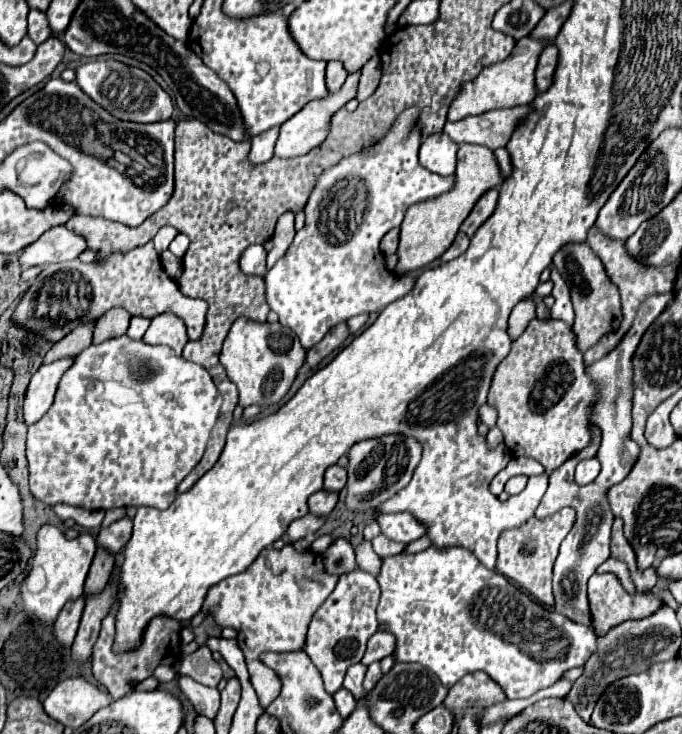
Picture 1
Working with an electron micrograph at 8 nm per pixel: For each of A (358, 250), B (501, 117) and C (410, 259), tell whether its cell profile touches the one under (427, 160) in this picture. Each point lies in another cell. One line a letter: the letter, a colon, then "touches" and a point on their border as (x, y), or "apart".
A: touches (436, 173)
B: touches (450, 137)
C: touches (456, 159)

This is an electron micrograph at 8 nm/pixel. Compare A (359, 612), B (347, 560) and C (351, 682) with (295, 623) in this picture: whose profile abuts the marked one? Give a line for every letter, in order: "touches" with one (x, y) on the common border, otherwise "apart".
A: touches (317, 609)
B: touches (325, 570)
C: apart

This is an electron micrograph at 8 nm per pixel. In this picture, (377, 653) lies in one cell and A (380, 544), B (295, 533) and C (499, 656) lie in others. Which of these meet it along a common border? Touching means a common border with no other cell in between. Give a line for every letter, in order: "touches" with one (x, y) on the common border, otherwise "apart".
A: apart
B: apart
C: touches (394, 638)

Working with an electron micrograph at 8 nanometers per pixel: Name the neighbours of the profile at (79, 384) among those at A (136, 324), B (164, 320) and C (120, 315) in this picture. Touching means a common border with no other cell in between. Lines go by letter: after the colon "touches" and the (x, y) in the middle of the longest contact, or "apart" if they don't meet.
A: touches (131, 338)
B: touches (163, 345)
C: touches (108, 339)

